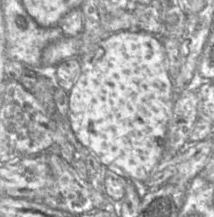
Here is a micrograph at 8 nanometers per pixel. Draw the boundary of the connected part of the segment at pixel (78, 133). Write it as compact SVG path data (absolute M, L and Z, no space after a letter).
M140 30L120 31L109 35L79 59L81 72L69 92L68 120L74 135L106 169L120 173L127 180L144 183L163 158L166 133L176 98L161 38Z

